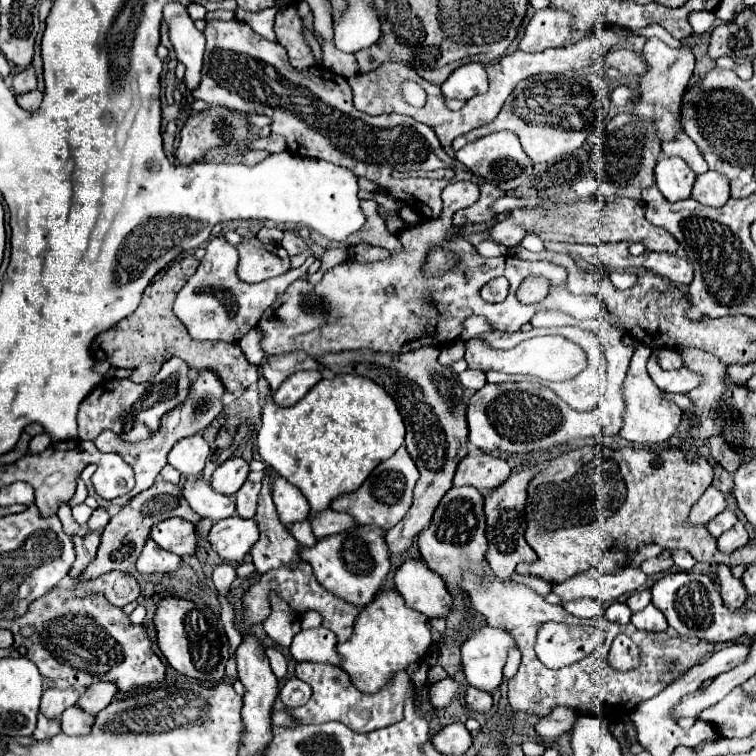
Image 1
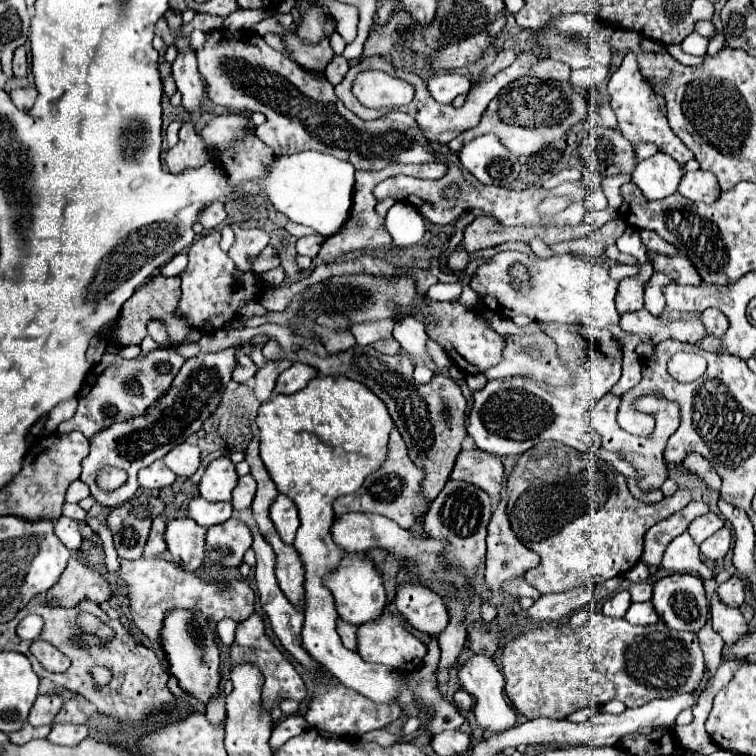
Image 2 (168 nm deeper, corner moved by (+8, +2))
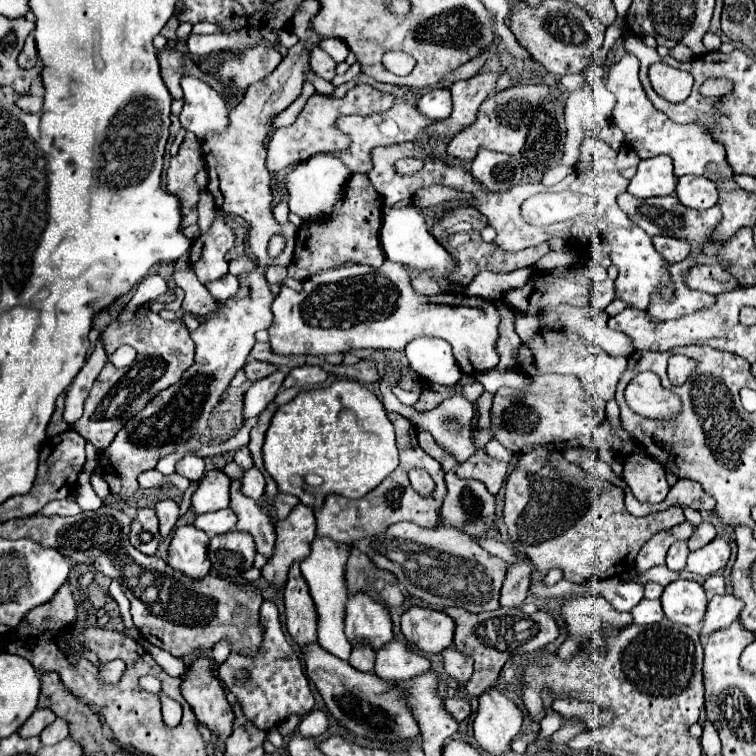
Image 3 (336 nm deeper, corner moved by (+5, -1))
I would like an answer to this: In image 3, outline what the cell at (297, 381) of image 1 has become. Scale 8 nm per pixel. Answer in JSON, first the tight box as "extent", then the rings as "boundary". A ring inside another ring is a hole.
{"extent":[284,366,328,388],"boundary":[[[300,366],[290,370],[290,374],[284,380],[284,388],[308,388],[308,386],[316,386],[322,384],[328,378],[328,374],[320,368],[320,366]]]}

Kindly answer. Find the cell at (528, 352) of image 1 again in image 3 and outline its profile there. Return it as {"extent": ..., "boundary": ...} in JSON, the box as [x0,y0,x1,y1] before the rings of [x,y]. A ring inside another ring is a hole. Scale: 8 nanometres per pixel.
{"extent":[270,260,498,372],"boundary":[[[386,260],[380,268],[372,268],[366,264],[350,264],[340,266],[328,272],[322,272],[320,276],[310,276],[304,280],[304,288],[292,290],[288,286],[282,288],[280,296],[272,302],[272,314],[274,322],[270,332],[270,346],[276,354],[294,356],[294,354],[312,354],[312,356],[324,356],[324,354],[340,354],[356,348],[394,348],[404,350],[404,346],[416,338],[416,336],[436,336],[446,340],[452,350],[458,366],[462,372],[488,372],[494,370],[498,364],[496,354],[496,338],[498,338],[498,312],[494,302],[482,300],[482,298],[470,298],[460,296],[454,292],[444,292],[436,296],[424,296],[418,294],[412,288],[410,282],[410,270],[404,264]]]}

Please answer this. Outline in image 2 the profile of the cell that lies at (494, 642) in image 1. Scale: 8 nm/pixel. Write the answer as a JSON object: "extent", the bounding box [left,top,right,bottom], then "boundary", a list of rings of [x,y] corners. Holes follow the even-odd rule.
{"extent":[459,655,517,733],"boundary":[[[473,655],[461,669],[459,669],[459,681],[461,687],[475,697],[475,705],[473,705],[473,715],[479,727],[483,727],[489,733],[501,733],[511,729],[517,723],[517,713],[515,709],[509,705],[503,687],[505,687],[505,677],[499,671],[499,667],[493,663],[493,659],[483,657],[483,655]]]}

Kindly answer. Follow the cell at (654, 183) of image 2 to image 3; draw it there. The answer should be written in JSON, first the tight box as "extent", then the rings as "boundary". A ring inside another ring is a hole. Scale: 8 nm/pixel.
{"extent":[628,156,678,198],"boundary":[[[654,156],[642,160],[638,164],[636,176],[630,180],[628,192],[636,198],[654,198],[654,196],[670,196],[676,190],[678,178],[674,176],[672,158]]]}

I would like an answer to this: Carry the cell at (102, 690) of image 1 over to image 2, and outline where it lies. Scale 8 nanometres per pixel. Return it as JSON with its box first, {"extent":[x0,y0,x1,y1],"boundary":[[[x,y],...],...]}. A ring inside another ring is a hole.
{"extent":[53,699,87,725],"boundary":[[[69,699],[69,701],[63,703],[63,707],[61,707],[61,711],[57,713],[53,725],[55,725],[55,723],[57,723],[57,725],[59,725],[59,723],[75,723],[75,725],[79,725],[79,723],[85,723],[85,719],[87,719],[87,715],[85,715],[83,711],[79,711],[77,701],[75,701],[75,699]]]}

